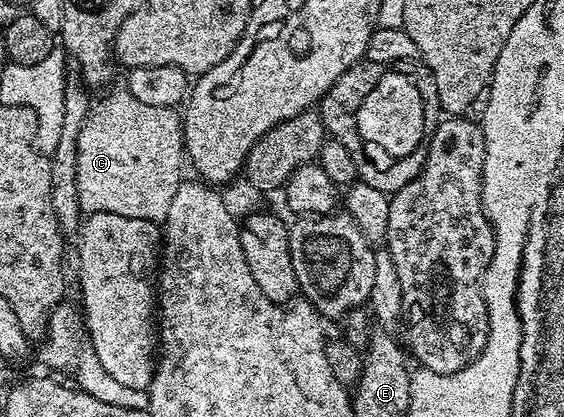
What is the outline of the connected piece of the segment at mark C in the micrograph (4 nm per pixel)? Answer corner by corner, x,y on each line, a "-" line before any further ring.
127,91
112,93
91,106
91,112
78,133
77,193
80,208
88,215
114,213
163,223
170,211
170,199
174,199
174,191
178,191
182,180
180,164
185,161
182,117
175,108
150,107

